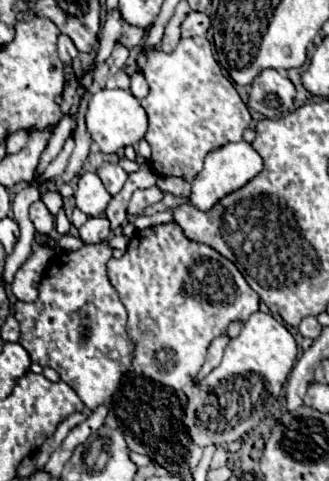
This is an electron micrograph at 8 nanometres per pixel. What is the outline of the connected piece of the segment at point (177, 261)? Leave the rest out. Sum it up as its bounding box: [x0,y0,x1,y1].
[108,222,260,390]

